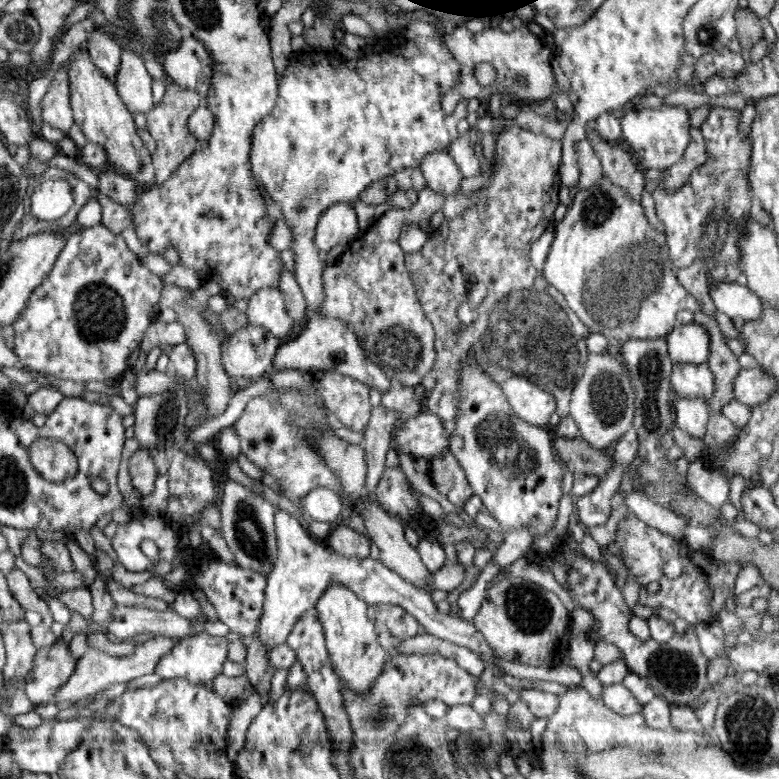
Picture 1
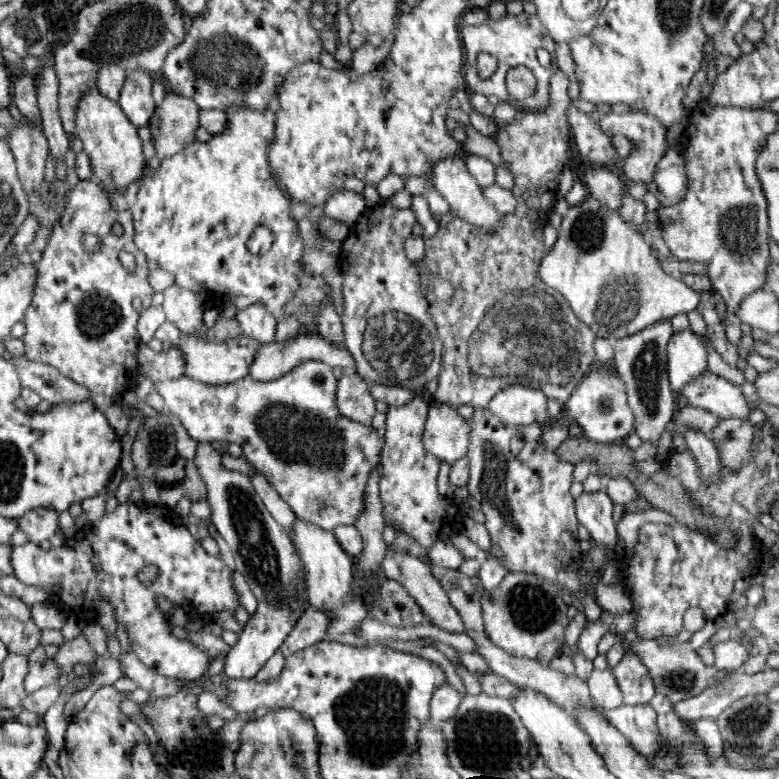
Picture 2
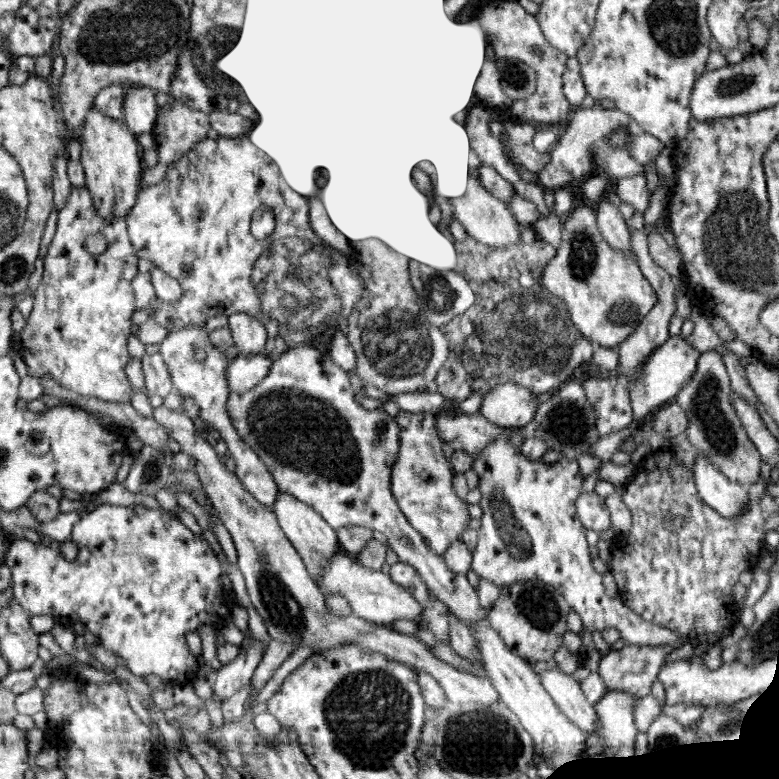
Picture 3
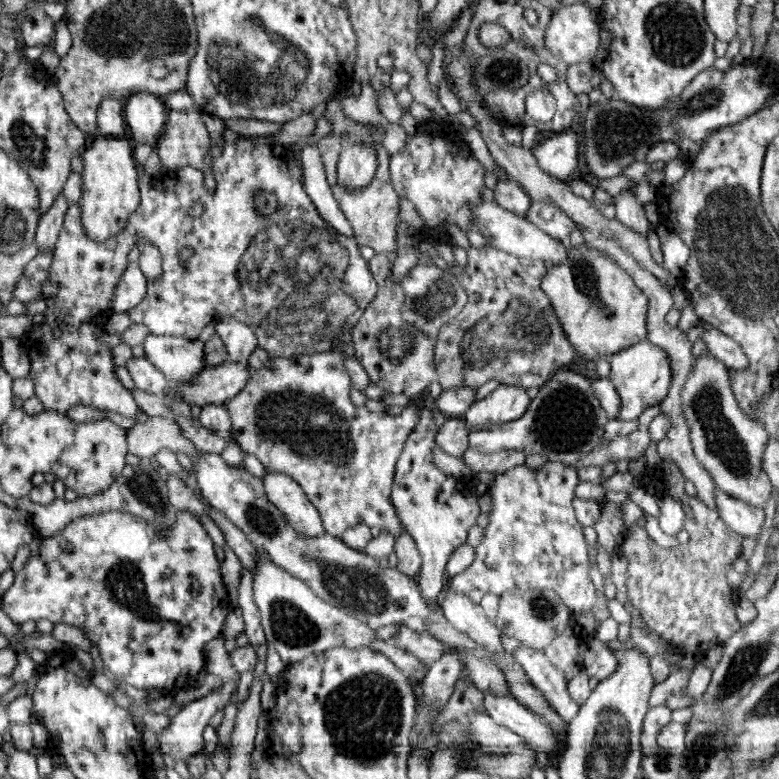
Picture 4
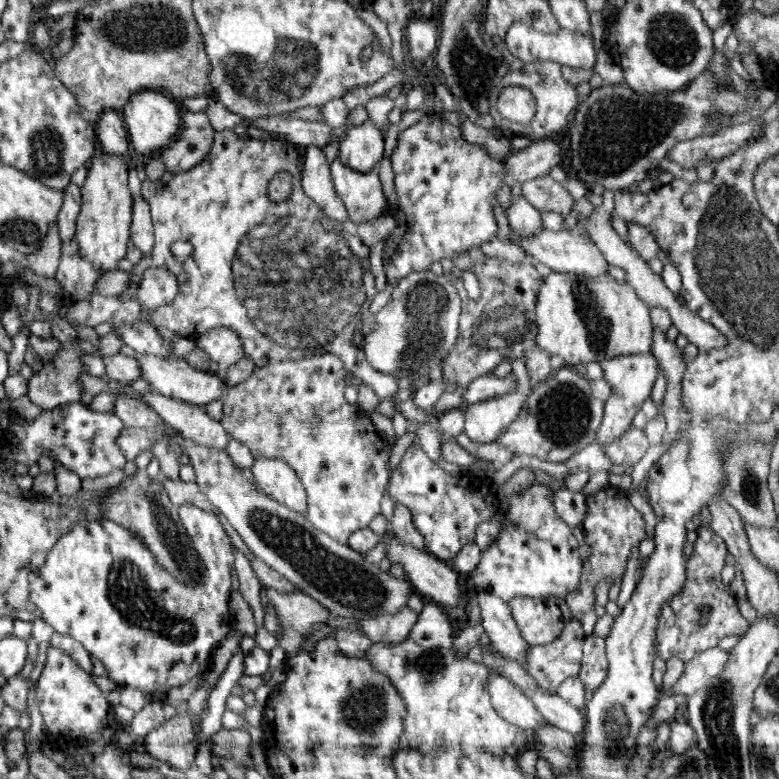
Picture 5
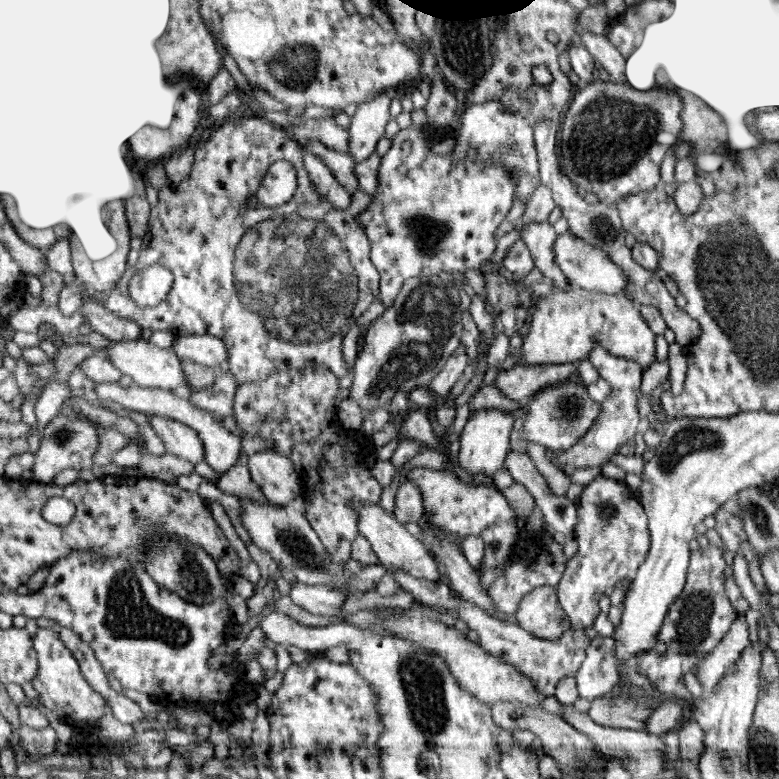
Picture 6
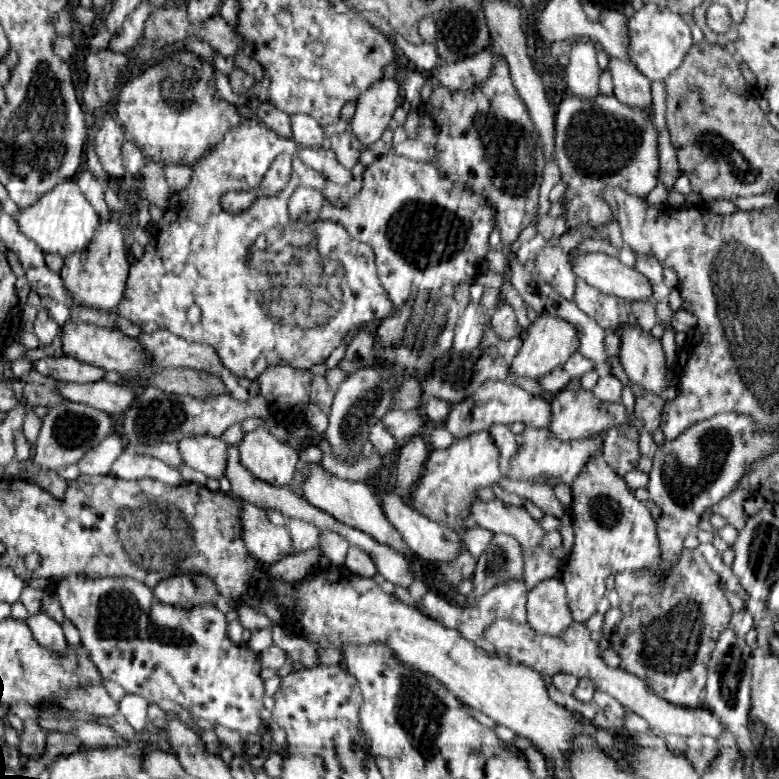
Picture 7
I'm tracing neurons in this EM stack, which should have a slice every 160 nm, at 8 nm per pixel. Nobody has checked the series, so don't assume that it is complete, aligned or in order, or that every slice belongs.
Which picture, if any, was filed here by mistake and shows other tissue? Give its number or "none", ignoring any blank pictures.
none

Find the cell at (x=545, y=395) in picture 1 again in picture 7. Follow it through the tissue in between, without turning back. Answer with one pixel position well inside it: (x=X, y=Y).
(x=449, y=487)

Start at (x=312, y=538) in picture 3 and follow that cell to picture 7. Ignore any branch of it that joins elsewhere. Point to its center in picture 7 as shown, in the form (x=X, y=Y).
(x=270, y=461)

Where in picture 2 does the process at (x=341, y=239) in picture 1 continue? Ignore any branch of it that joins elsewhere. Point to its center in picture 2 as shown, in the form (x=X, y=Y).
(x=347, y=207)

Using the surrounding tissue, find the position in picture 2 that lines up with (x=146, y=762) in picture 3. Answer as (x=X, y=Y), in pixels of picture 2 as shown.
(x=146, y=762)

